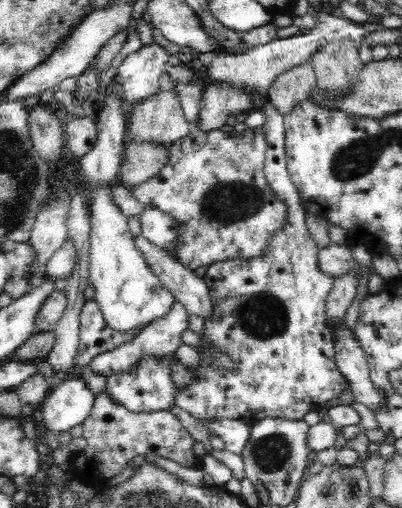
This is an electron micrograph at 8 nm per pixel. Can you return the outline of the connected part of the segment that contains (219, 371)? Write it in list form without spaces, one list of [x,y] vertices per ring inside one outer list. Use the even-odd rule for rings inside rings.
[[[269,102],[265,103],[261,110],[265,114],[265,123],[262,127],[268,141],[264,175],[275,198],[284,202],[288,208],[287,222],[274,234],[263,256],[219,261],[212,264],[203,276],[204,281],[211,287],[210,297],[212,297],[214,310],[212,310],[212,317],[205,321],[204,334],[201,335],[202,341],[228,354],[236,363],[236,369],[217,367],[206,349],[198,349],[201,358],[209,357],[209,362],[194,369],[199,375],[196,381],[178,388],[176,392],[177,406],[190,412],[198,420],[238,419],[248,426],[268,417],[292,421],[302,420],[306,413],[318,411],[328,400],[337,399],[349,386],[349,382],[339,371],[335,361],[334,337],[329,329],[325,311],[327,296],[334,284],[334,277],[320,271],[318,254],[321,249],[310,238],[300,192],[293,184],[287,169],[284,117]]]

